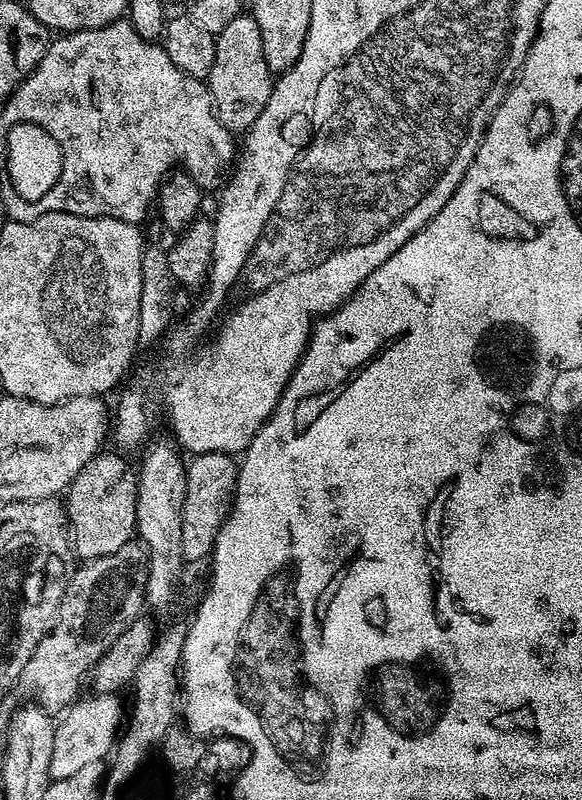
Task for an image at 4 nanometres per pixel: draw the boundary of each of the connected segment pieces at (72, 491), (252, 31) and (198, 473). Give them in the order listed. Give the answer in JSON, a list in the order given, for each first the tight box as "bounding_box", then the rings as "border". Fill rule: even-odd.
[{"bounding_box":[66,451,137,561],"border":[[[101,451],[74,478],[66,490],[66,523],[70,529],[70,539],[75,552],[81,561],[97,560],[114,550],[122,550],[133,539],[136,532],[136,481],[137,473],[128,469],[128,464],[115,451]]]},{"bounding_box":[206,14,274,134],"border":[[[241,14],[215,38],[214,66],[210,66],[210,74],[206,77],[208,93],[216,106],[216,117],[227,126],[229,132],[244,134],[254,122],[258,122],[258,114],[266,110],[274,83],[274,74],[262,48],[262,30],[258,30],[258,22],[252,15]]]},{"bounding_box":[182,452,238,561],"border":[[[202,452],[186,464],[186,502],[182,506],[182,554],[185,561],[207,561],[236,498],[238,464],[226,452]]]}]

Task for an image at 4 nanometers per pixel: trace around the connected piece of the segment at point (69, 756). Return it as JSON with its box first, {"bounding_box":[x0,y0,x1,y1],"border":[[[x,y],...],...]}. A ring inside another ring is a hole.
{"bounding_box":[51,692,124,780],"border":[[[100,692],[89,702],[73,703],[57,723],[54,738],[54,753],[51,754],[51,777],[62,780],[74,774],[87,773],[90,766],[113,753],[116,739],[124,720],[117,695]],[[120,724],[120,725],[119,725]]]}

